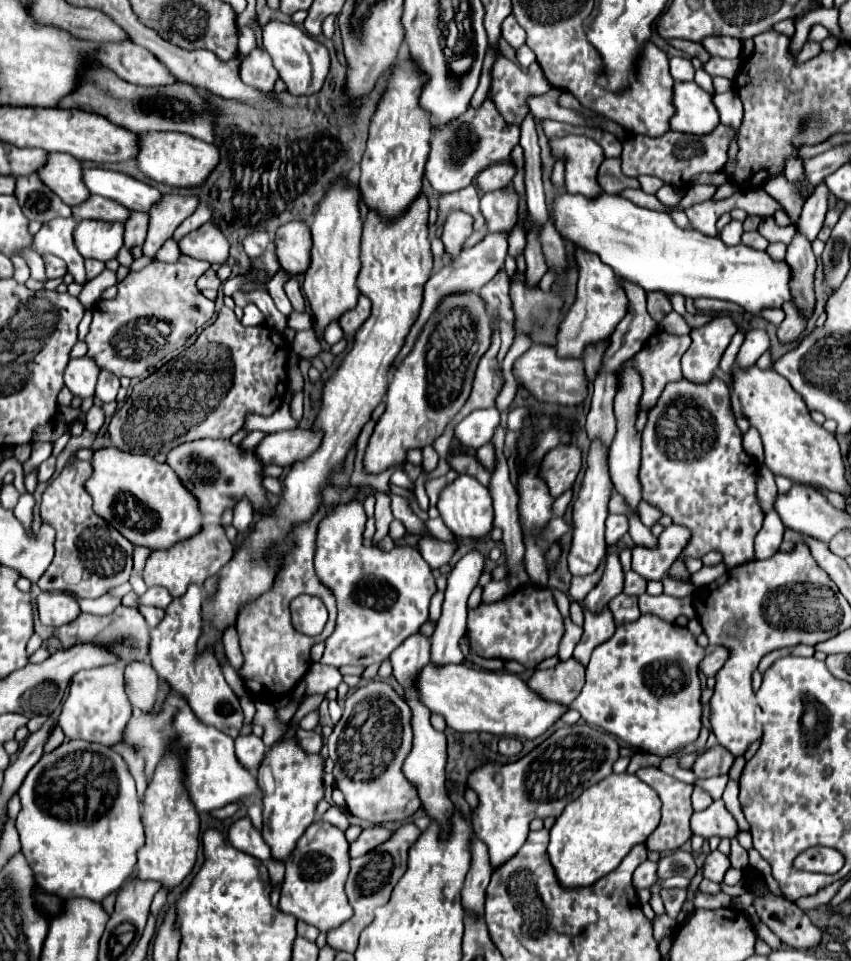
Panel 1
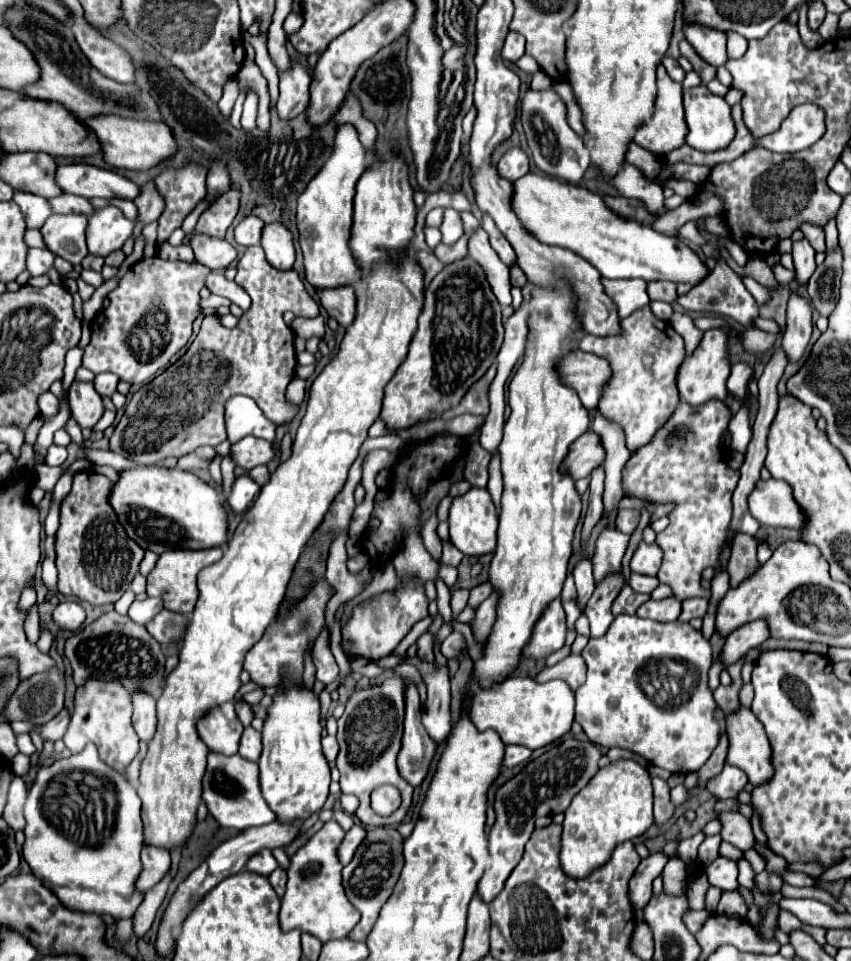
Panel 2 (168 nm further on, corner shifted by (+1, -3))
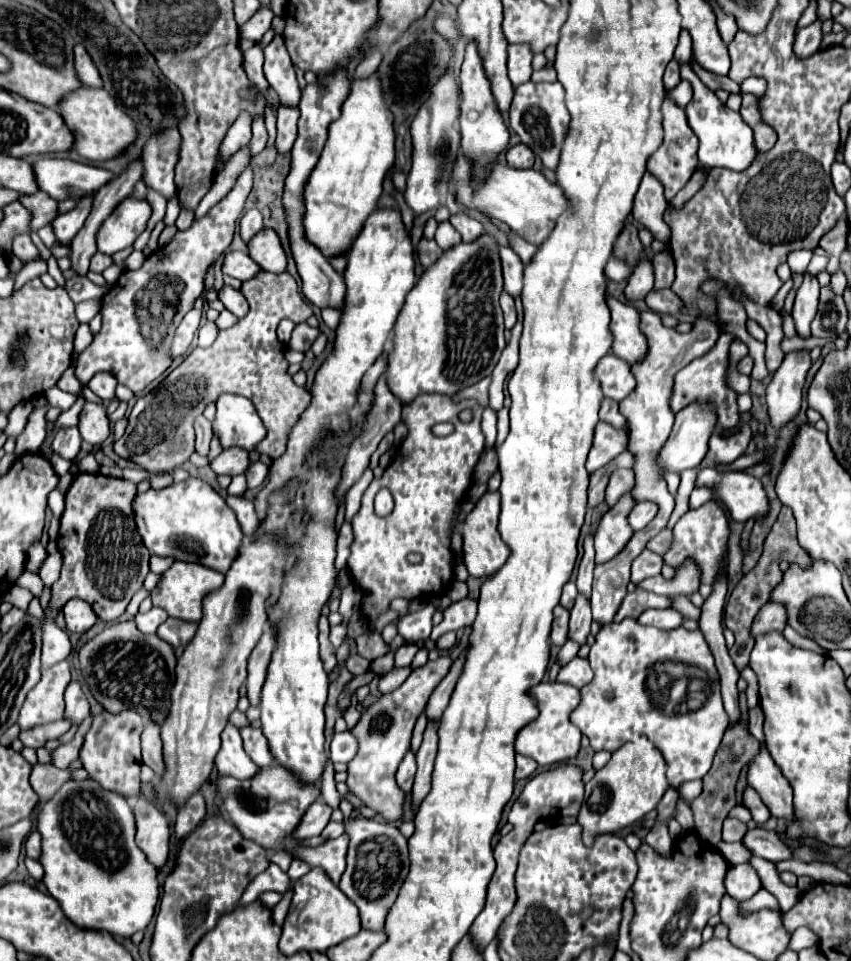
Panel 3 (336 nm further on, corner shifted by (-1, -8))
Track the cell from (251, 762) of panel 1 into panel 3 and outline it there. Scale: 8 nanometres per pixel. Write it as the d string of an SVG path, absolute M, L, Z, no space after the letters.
M245 726L245 728L239 728L239 732L241 732L241 738L243 738L245 752L249 754L249 758L257 766L273 766L275 764L275 758L271 758L269 744L267 744L261 730L257 730L253 726Z

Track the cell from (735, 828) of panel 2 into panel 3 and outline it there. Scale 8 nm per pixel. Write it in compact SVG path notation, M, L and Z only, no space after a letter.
M765 828L749 830L745 834L743 842L755 856L761 856L771 862L781 862L781 860L793 858L793 850L785 844L785 840L775 830L765 830Z

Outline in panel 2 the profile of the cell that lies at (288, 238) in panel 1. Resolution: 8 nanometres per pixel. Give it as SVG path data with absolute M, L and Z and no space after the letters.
M269 223L263 227L261 247L265 249L267 261L281 271L293 269L295 263L295 245L293 233L283 223Z

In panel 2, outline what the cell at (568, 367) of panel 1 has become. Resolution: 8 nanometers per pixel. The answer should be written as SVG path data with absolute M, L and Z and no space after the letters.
M571 351L557 359L557 375L563 385L577 391L585 409L595 409L605 381L611 377L609 363L593 353Z

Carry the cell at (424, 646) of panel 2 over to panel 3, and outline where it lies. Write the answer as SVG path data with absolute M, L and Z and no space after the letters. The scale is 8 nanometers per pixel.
M439 656L435 662L427 662L421 668L415 668L409 678L391 694L383 694L373 706L365 708L363 718L353 730L359 740L359 752L355 760L349 762L349 778L347 786L351 792L365 802L365 806L379 812L389 822L397 820L403 810L405 792L399 790L395 782L395 770L403 760L403 754L409 750L411 732L419 714L425 710L427 698L437 688L437 684L447 676L453 660L449 656Z

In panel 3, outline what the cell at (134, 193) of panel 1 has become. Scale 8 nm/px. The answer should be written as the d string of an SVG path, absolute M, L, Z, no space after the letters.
M39 158L33 162L33 172L39 190L55 200L77 200L89 192L97 192L113 178L109 170L61 158Z

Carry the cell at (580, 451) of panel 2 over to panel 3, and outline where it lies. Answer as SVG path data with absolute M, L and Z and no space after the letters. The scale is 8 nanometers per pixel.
M599 422L595 428L595 440L587 458L587 470L595 472L603 468L625 450L627 450L627 428L615 428L607 422Z

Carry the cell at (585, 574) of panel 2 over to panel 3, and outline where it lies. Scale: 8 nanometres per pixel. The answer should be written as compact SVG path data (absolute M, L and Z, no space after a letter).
M577 596L577 602L571 610L571 620L569 620L569 634L567 638L577 642L579 646L583 646L587 642L589 636L589 628L591 628L591 604L587 598Z

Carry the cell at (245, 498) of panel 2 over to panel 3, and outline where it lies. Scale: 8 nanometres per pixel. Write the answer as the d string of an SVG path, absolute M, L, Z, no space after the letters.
M245 474L233 476L227 492L229 492L229 494L235 494L235 496L241 496L241 494L245 494L245 490L247 490L247 486L245 486Z

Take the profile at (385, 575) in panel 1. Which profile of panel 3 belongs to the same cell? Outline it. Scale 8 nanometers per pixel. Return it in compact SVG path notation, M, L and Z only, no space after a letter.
M428 603L423 610L417 612L417 616L403 616L399 622L399 634L407 642L419 642L427 640L433 628L432 617L437 608Z

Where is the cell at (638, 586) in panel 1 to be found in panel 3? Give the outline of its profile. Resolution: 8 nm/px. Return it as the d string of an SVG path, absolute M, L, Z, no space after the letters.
M687 558L683 566L675 568L675 576L671 580L665 580L663 576L655 576L641 582L639 586L661 596L675 596L675 594L691 596L699 590L699 584L701 584L701 570L693 558Z

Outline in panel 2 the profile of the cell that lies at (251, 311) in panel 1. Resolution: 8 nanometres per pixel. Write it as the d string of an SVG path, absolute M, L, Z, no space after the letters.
M211 271L205 285L207 285L207 289L209 289L211 293L231 299L231 303L239 305L243 311L247 311L249 305L251 305L251 299L249 299L249 295L245 293L245 289L241 289L235 281L225 279L223 271Z

